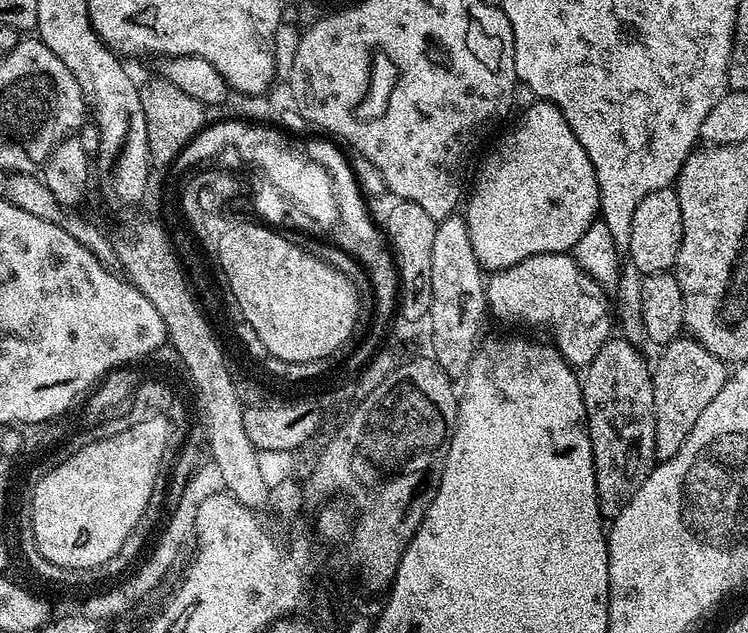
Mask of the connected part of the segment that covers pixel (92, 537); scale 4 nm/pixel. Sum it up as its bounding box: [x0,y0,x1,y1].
[30,415,173,568]

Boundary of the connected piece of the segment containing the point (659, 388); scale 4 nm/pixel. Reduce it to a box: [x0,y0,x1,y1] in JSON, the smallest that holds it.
[652,334,730,461]

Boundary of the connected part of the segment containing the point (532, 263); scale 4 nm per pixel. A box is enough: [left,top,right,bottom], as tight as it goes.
[487,252,614,369]

